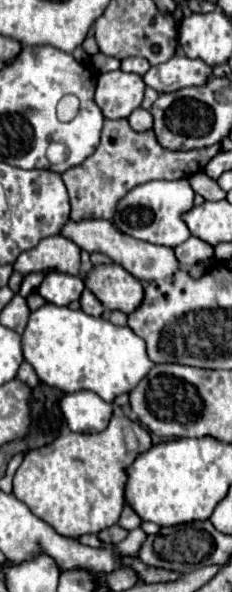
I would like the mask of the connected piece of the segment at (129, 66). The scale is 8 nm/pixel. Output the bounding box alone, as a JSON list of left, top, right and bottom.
[121,58,151,76]

